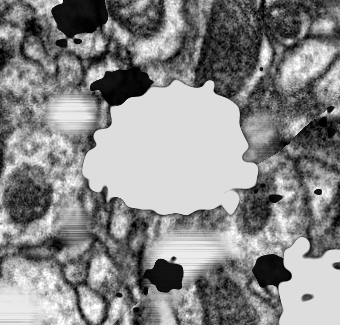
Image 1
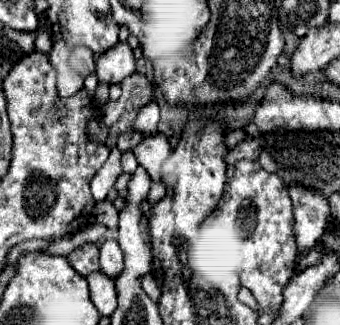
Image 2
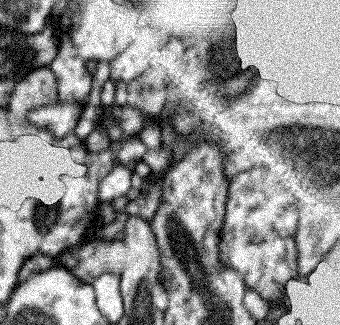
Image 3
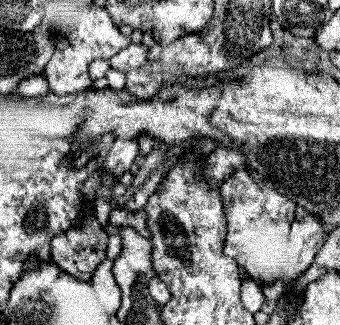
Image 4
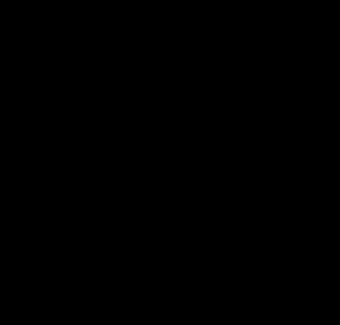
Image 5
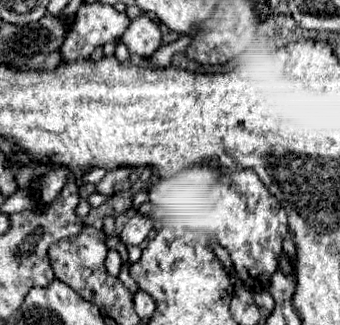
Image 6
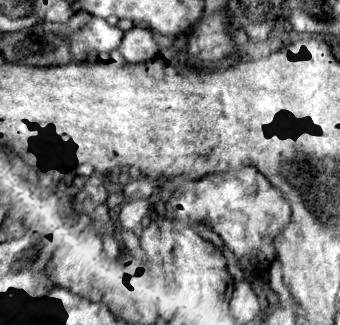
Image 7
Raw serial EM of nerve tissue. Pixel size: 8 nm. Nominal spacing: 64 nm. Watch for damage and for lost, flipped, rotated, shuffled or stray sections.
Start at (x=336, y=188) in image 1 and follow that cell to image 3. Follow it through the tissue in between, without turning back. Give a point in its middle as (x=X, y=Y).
(x=319, y=230)

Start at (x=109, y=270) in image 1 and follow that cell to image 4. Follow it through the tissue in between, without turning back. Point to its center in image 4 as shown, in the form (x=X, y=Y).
(x=114, y=242)

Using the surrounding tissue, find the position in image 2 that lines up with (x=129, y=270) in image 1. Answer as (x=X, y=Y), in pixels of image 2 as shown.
(x=140, y=260)

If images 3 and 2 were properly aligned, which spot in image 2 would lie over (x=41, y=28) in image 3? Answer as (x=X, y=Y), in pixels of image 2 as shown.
(x=35, y=23)

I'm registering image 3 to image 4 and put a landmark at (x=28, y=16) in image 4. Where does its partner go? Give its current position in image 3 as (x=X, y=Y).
(x=36, y=16)

